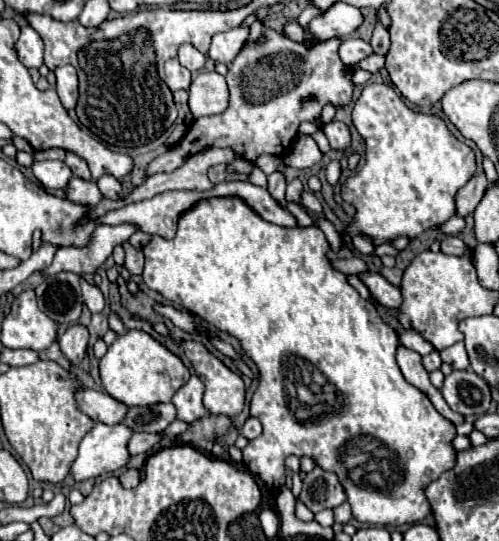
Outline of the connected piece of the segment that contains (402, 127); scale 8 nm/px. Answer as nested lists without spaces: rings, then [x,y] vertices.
[[[370,83],[370,85],[364,87],[362,95],[358,97],[358,101],[356,101],[356,105],[354,105],[352,123],[354,123],[354,127],[358,129],[358,133],[362,135],[362,139],[364,139],[364,143],[366,143],[366,163],[364,163],[364,167],[360,169],[360,173],[358,173],[358,175],[352,175],[352,177],[346,181],[346,185],[342,187],[342,197],[344,197],[348,203],[352,203],[352,205],[356,207],[354,223],[348,225],[348,229],[346,229],[350,235],[352,235],[352,233],[356,233],[356,235],[358,235],[358,233],[366,233],[366,235],[374,237],[374,243],[386,243],[386,241],[392,239],[392,237],[418,237],[418,235],[422,235],[424,231],[434,229],[434,227],[438,227],[440,223],[448,221],[448,219],[456,213],[454,195],[456,195],[456,191],[458,191],[460,187],[464,187],[466,181],[476,173],[476,159],[474,159],[474,151],[452,135],[452,131],[448,129],[448,125],[446,125],[444,119],[440,119],[440,117],[436,117],[436,115],[426,115],[426,113],[416,113],[416,111],[412,111],[412,109],[402,101],[402,97],[394,91],[394,87],[390,87],[390,85]]]

